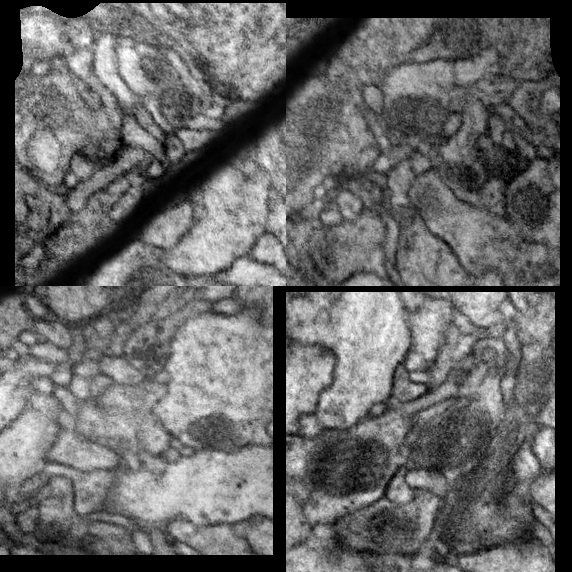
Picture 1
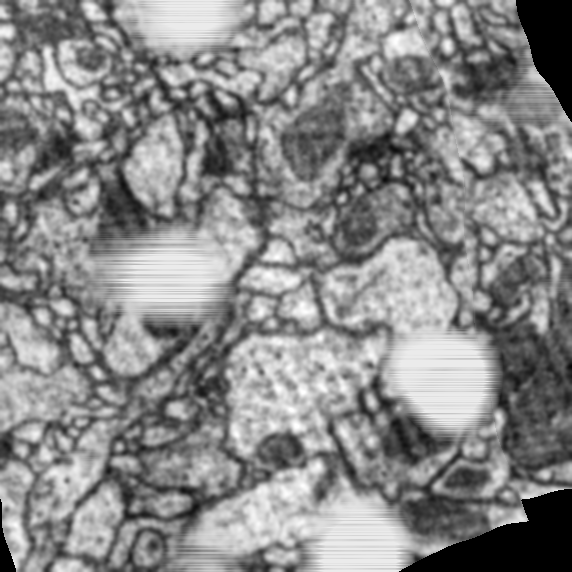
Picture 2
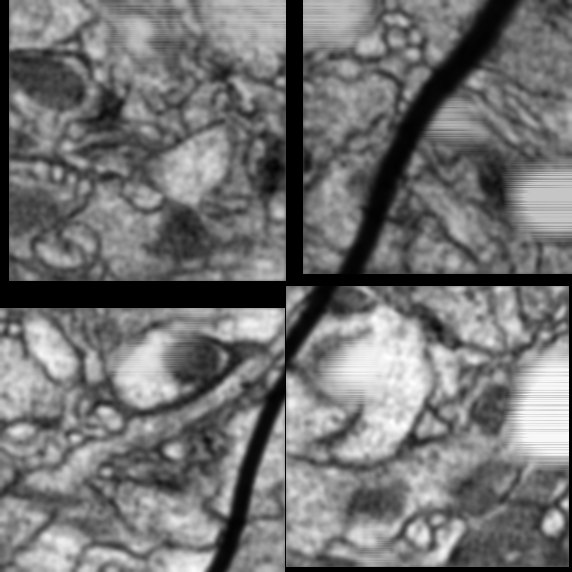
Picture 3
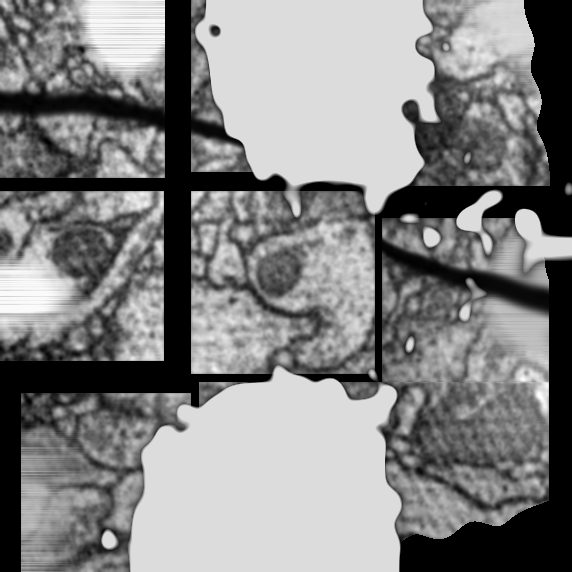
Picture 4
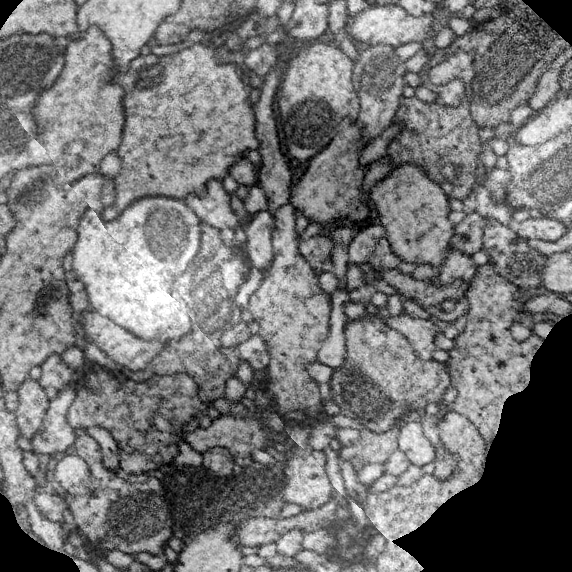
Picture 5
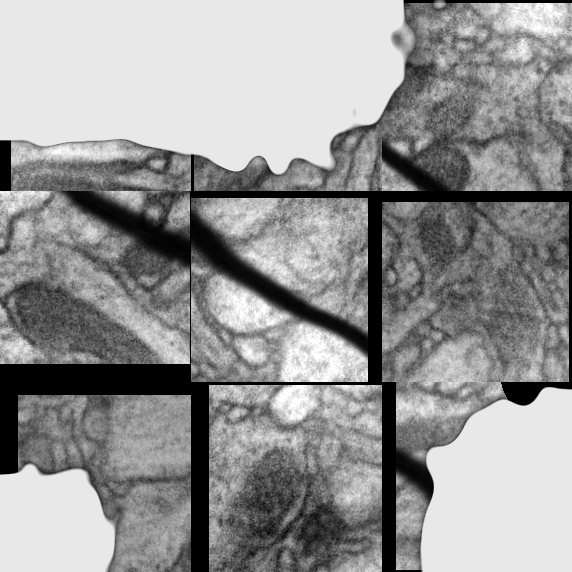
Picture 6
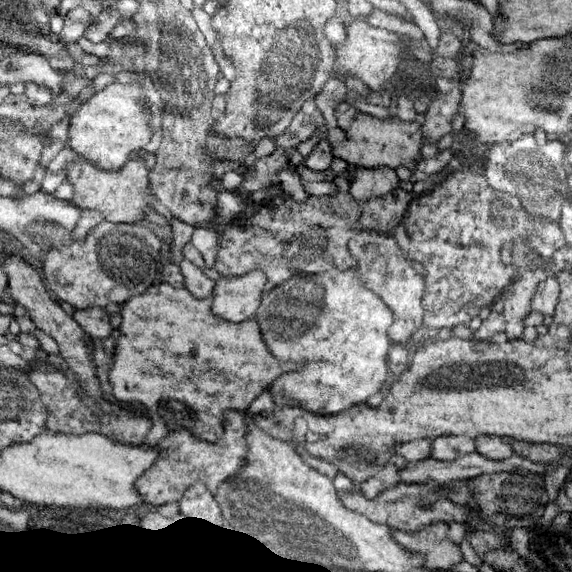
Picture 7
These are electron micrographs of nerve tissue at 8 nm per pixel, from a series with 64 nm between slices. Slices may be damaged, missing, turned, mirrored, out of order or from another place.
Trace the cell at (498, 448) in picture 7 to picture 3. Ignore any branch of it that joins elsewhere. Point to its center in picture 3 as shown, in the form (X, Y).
(555, 522)

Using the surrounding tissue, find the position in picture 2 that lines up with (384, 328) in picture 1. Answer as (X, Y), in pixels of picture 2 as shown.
(432, 292)

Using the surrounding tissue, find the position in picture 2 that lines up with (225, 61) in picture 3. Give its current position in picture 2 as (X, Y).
(148, 57)

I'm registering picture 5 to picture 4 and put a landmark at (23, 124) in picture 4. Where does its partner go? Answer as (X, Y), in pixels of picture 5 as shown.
(433, 176)

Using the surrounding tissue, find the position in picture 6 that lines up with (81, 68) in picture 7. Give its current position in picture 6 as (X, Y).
(413, 323)

